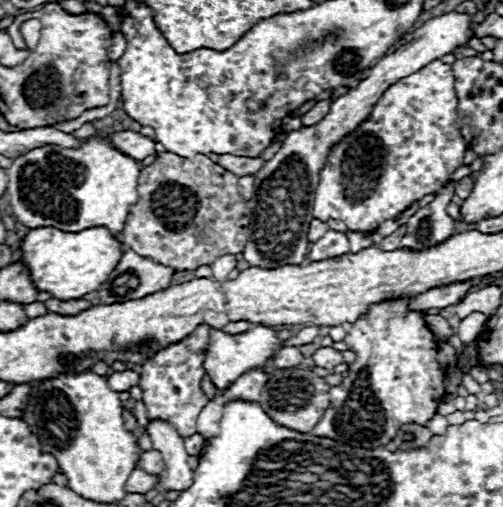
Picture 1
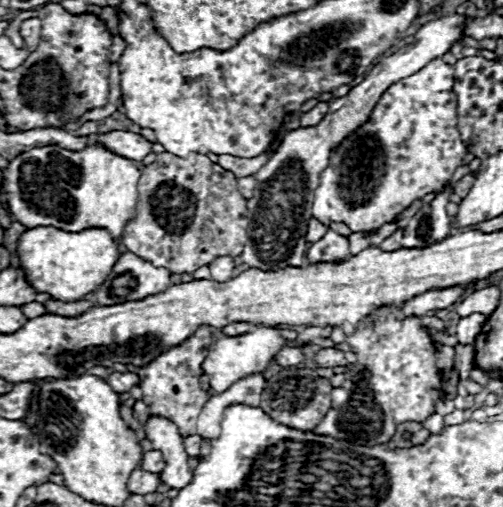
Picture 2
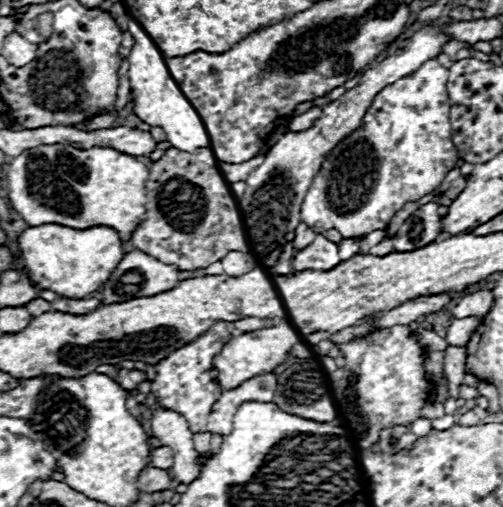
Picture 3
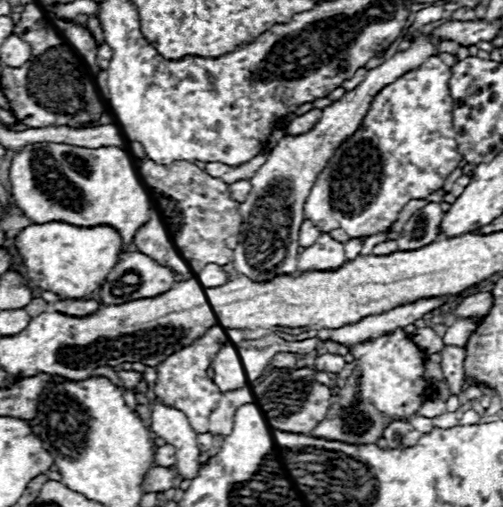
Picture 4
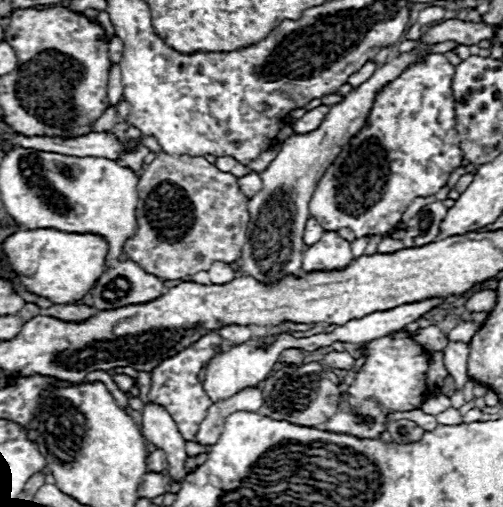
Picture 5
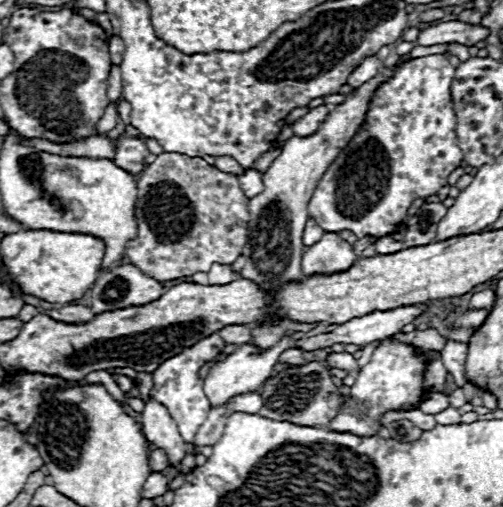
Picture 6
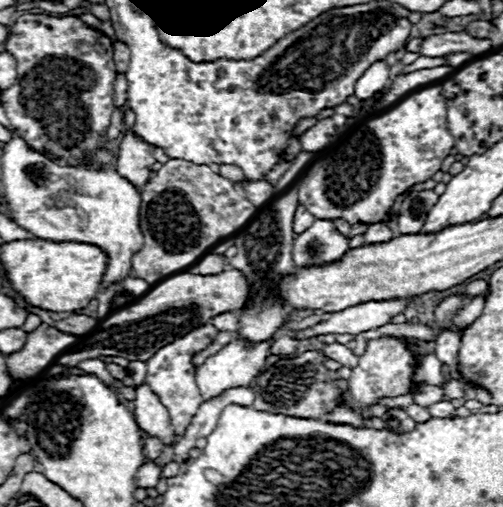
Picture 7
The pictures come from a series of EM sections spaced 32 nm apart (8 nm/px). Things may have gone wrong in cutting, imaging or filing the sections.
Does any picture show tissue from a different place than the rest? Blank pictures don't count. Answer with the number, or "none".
none

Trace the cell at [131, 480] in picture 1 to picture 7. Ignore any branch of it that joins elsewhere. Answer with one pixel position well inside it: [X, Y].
[150, 474]

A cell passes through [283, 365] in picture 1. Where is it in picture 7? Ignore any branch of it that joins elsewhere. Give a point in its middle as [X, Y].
[287, 346]

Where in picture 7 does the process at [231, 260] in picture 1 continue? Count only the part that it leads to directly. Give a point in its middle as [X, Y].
[211, 266]

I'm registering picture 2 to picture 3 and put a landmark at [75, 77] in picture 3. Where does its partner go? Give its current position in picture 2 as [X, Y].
[64, 82]

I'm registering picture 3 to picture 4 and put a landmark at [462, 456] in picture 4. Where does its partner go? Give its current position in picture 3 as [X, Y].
[458, 457]

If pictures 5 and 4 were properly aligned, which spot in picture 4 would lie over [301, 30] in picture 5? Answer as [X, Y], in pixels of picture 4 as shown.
[292, 35]

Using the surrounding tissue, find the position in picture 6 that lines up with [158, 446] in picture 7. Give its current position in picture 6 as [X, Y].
[165, 457]

